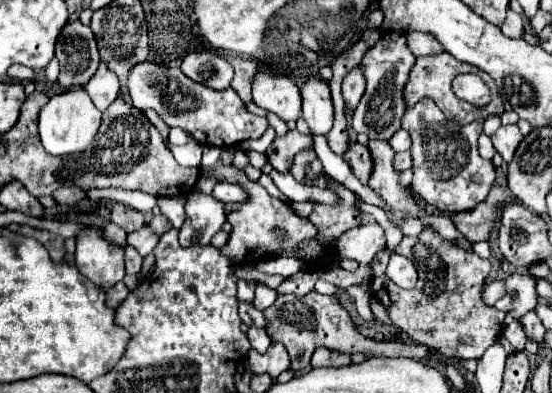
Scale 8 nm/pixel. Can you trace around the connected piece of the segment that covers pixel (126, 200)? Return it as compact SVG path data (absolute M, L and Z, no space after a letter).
M114 188L96 189L87 192L87 197L98 201L107 199L124 204L124 206L140 212L150 212L157 205L157 198L140 191L122 190Z

